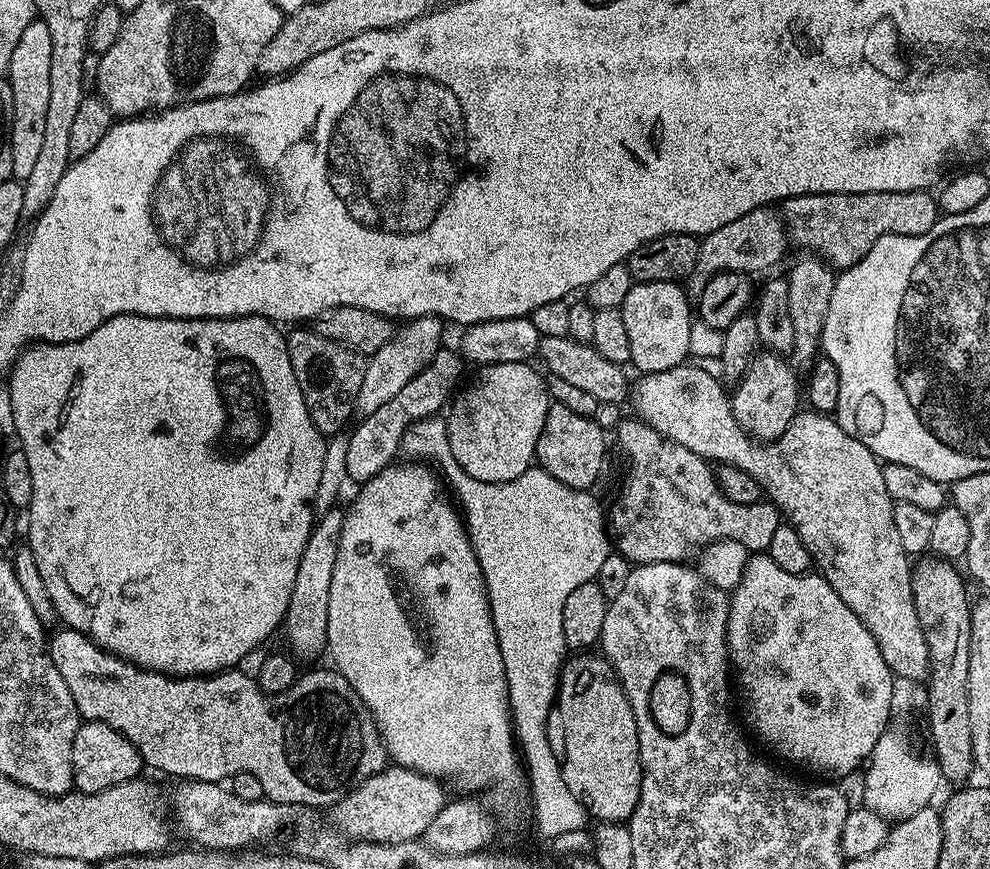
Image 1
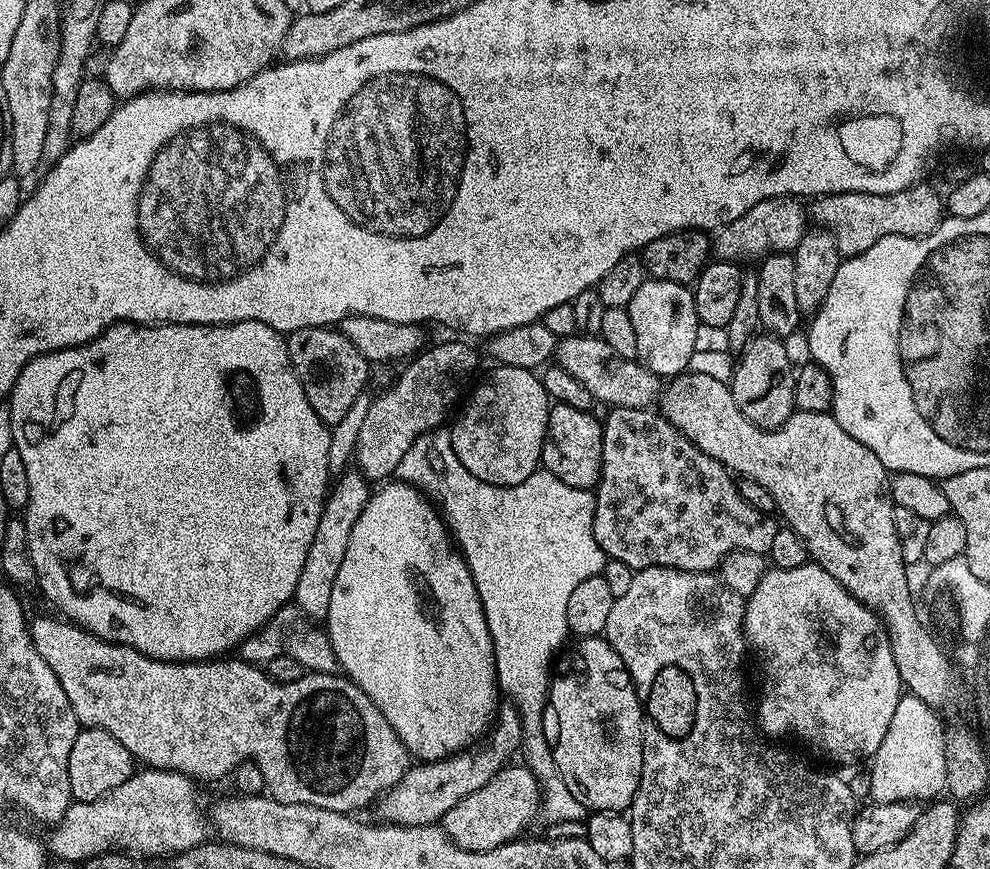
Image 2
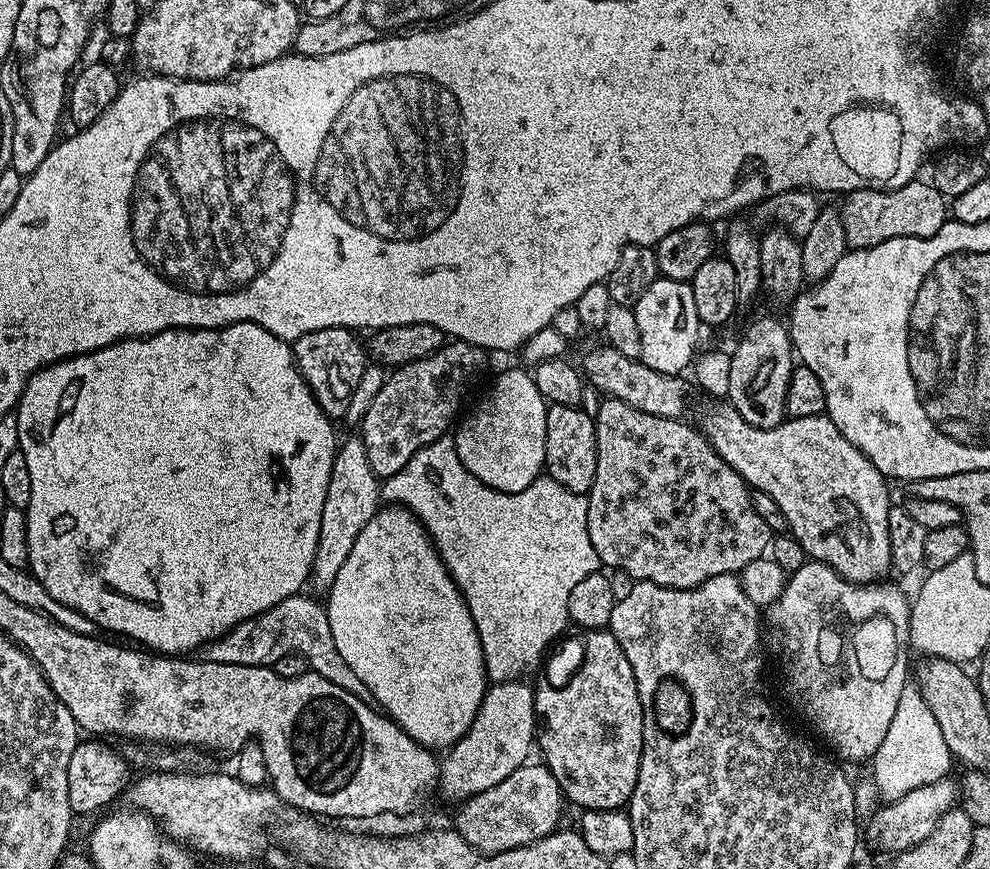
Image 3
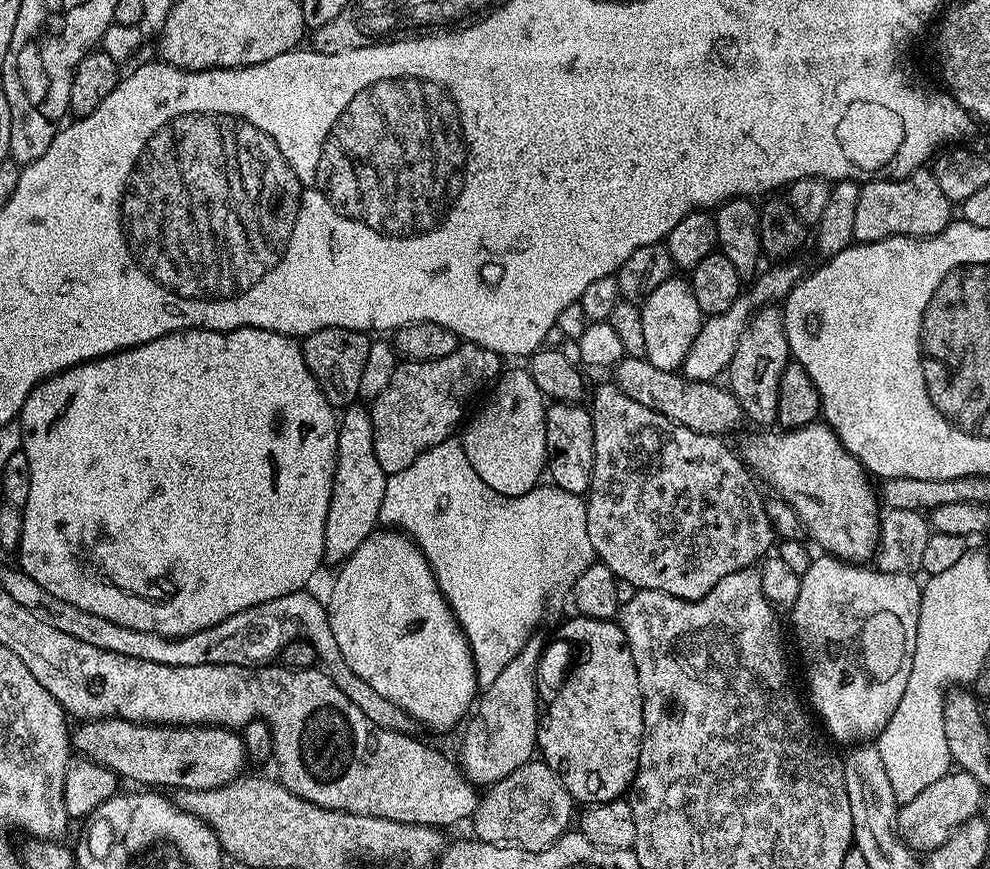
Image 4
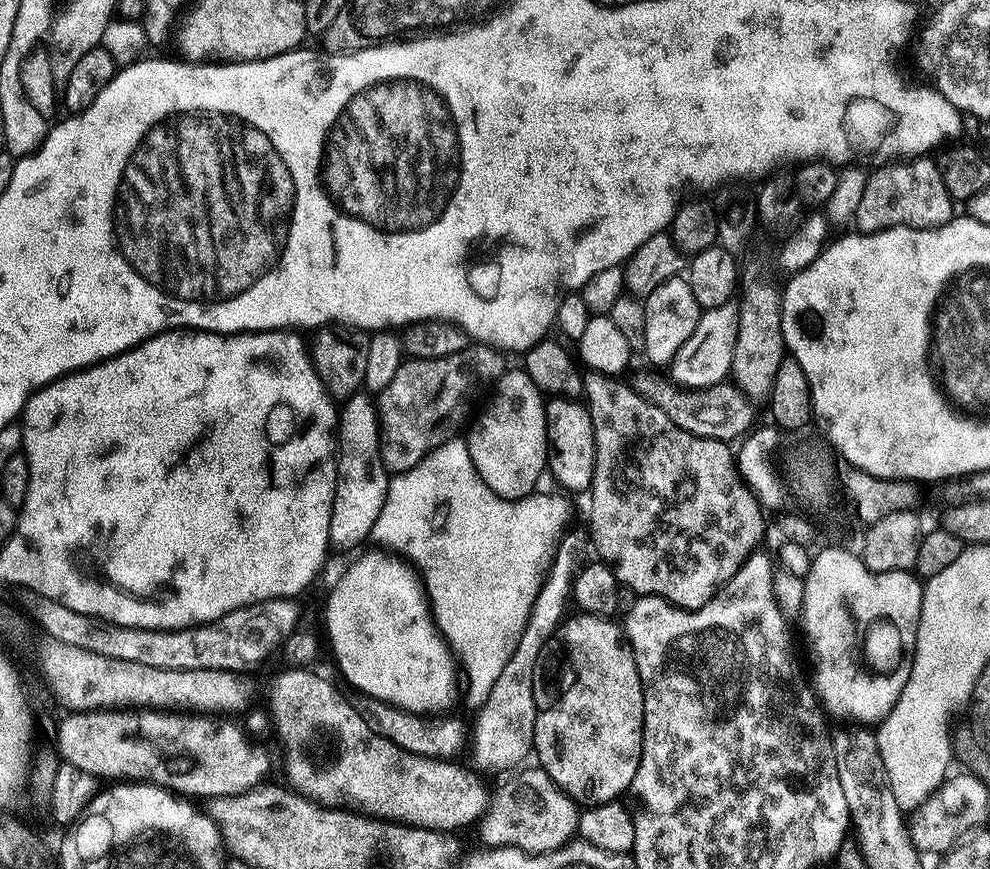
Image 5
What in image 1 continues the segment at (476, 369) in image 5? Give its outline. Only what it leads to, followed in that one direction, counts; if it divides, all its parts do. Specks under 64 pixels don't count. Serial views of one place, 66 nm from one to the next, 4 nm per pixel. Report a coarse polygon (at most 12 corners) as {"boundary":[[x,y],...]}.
{"boundary":[[441,347],[349,435],[348,480],[362,486],[401,455],[415,420],[453,399],[466,364]]}

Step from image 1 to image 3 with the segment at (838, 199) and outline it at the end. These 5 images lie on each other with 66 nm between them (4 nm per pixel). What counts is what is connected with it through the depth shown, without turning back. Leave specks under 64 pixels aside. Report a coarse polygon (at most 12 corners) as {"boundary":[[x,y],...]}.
{"boundary":[[917,178],[859,188],[839,209],[849,249],[930,238],[946,198]]}

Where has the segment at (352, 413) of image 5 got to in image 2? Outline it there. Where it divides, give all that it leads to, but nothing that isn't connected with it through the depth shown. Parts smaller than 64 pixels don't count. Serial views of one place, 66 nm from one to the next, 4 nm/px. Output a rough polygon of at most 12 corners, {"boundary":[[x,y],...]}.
{"boundary":[[356,470],[335,477],[298,574],[294,603],[327,621],[350,530],[370,495]]}

